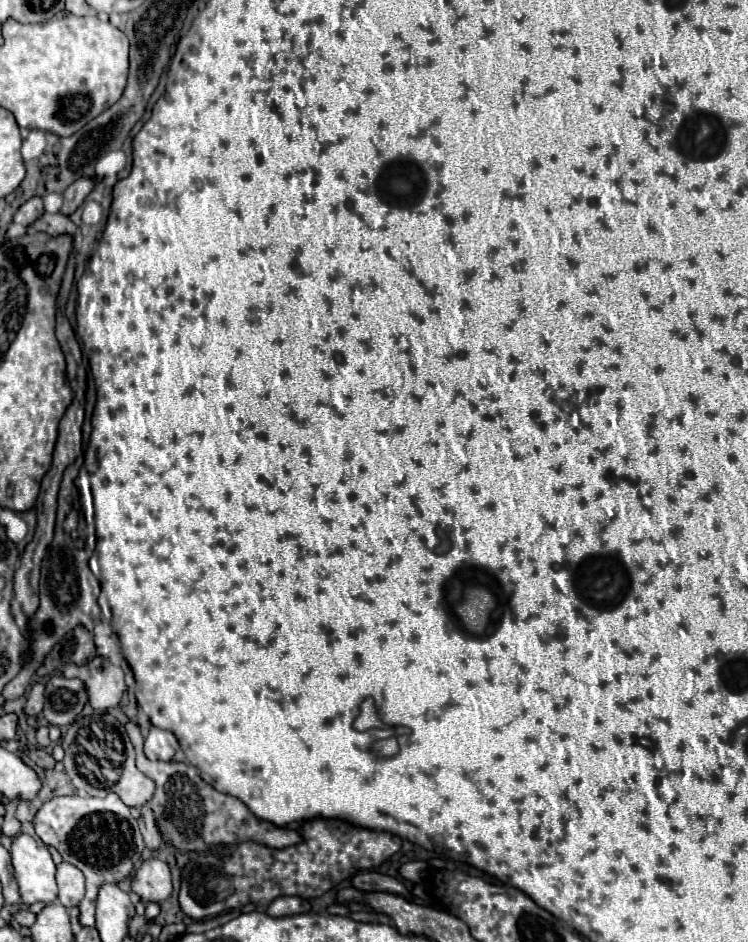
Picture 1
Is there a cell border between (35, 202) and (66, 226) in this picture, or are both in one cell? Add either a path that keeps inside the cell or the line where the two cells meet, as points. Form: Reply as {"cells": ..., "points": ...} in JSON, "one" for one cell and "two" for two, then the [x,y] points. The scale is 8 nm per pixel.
{"cells":"two","points":[[26,229],[33,222],[35,222],[35,220],[38,220],[44,214]]}

